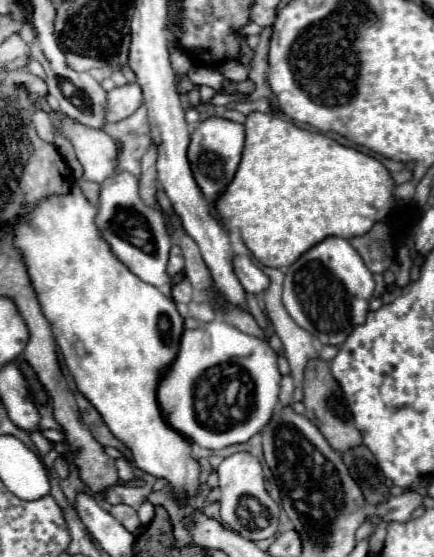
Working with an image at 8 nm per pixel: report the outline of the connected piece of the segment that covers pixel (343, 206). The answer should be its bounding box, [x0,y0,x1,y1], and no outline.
[211,112,393,266]

